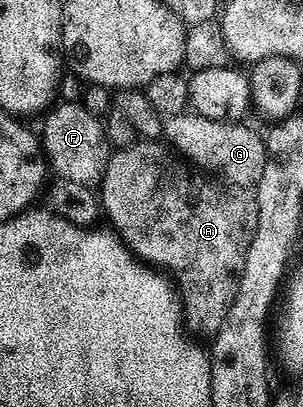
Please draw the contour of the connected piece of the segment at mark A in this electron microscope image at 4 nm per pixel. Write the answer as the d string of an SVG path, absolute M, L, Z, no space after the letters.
M137 141L132 147L116 150L108 161L101 184L101 207L105 215L111 218L110 226L136 255L148 264L166 269L173 276L186 324L199 331L214 333L225 321L229 305L233 305L243 262L253 241L255 201L248 195L248 188L216 181L192 169L182 158L172 154L162 142Z

